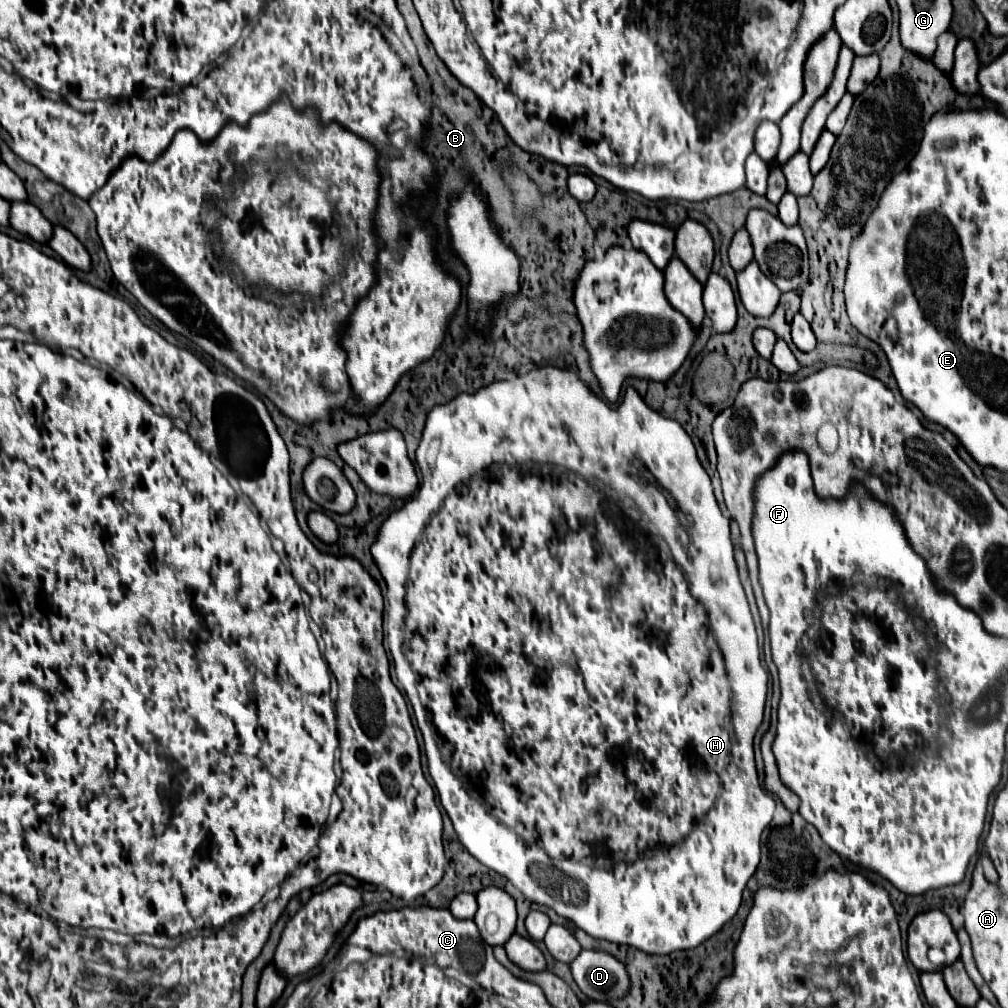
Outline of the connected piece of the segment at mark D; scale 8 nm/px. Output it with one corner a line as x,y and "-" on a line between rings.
581,951
571,963
571,973
579,989
593,1001
609,1003
631,991
625,963
605,951

